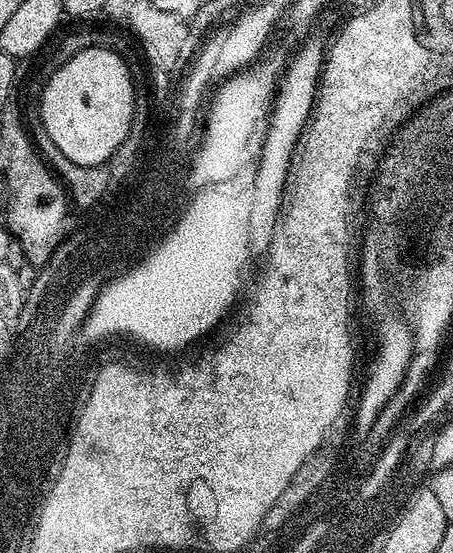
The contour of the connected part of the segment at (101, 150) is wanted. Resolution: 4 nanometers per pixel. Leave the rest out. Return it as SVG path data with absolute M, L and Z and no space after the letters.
M87 48L57 68L44 84L38 119L50 141L71 163L87 167L107 164L131 129L128 111L132 111L132 91L120 59L108 55L107 49Z

